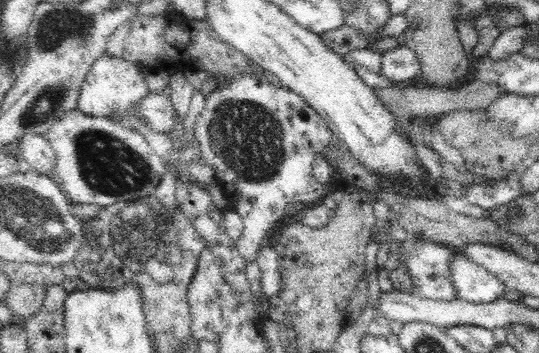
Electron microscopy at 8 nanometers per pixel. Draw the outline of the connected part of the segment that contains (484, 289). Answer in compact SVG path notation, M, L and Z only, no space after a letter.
M456 254L450 263L450 274L454 280L457 297L477 304L492 303L502 299L508 287L493 277L480 265L469 261L464 255Z

